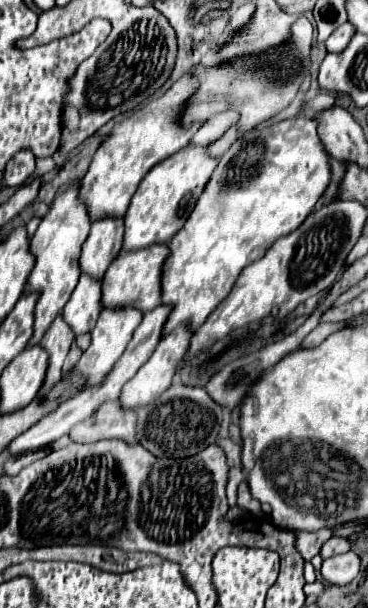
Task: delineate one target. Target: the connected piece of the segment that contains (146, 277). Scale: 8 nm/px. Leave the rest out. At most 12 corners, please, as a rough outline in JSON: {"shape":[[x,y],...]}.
{"shape":[[167,246],[121,252],[107,268],[103,306],[161,304]]}

